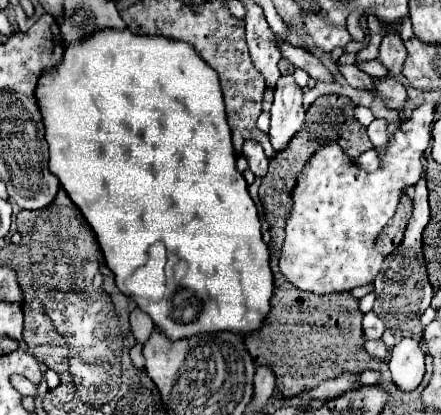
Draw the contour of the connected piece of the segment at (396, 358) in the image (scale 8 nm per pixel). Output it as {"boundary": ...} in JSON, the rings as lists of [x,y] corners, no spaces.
{"boundary":[[[400,339],[390,355],[390,373],[402,391],[412,391],[424,377],[424,353],[416,339]]]}

